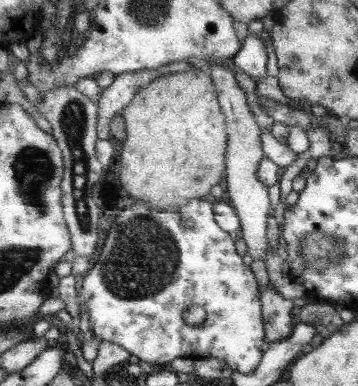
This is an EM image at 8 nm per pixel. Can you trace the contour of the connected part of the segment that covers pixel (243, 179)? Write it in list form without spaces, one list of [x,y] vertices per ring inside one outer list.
[[[206,58],[212,63],[208,73],[213,83],[217,84],[218,96],[223,112],[226,116],[228,131],[228,148],[226,155],[226,190],[232,206],[236,209],[242,231],[242,240],[248,245],[248,254],[253,260],[264,260],[268,256],[268,210],[274,203],[274,191],[266,186],[258,177],[260,161],[265,157],[260,137],[260,126],[254,114],[250,111],[246,101],[246,93],[238,85],[234,74],[223,69],[220,63],[213,58]]]

